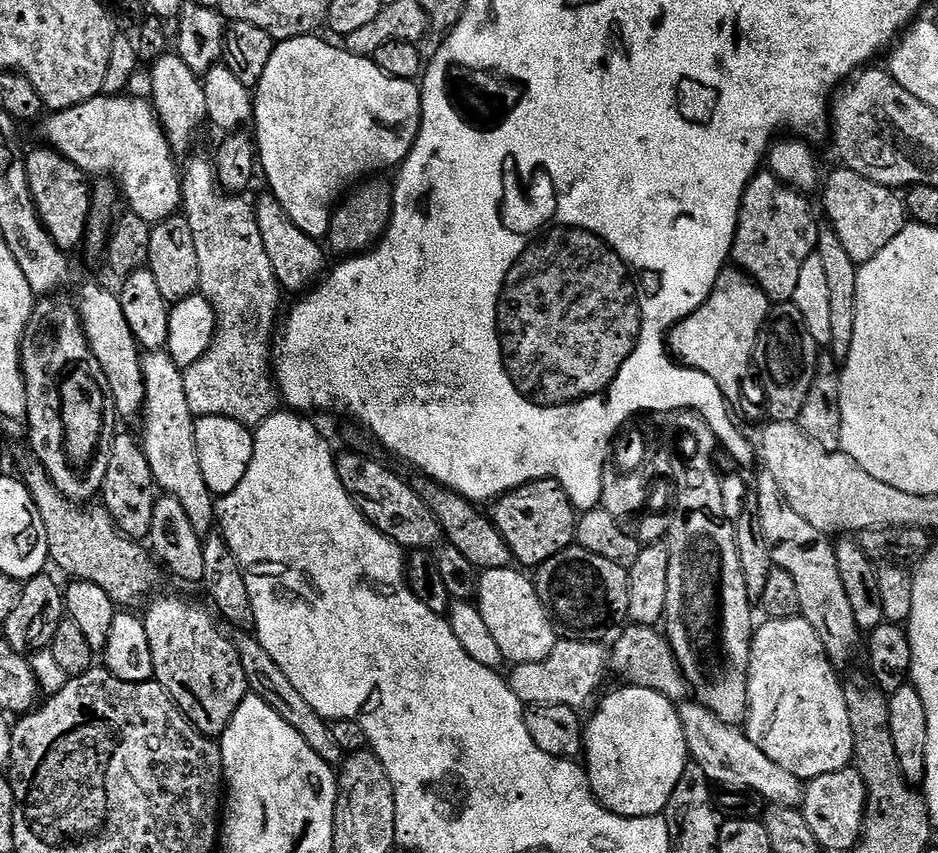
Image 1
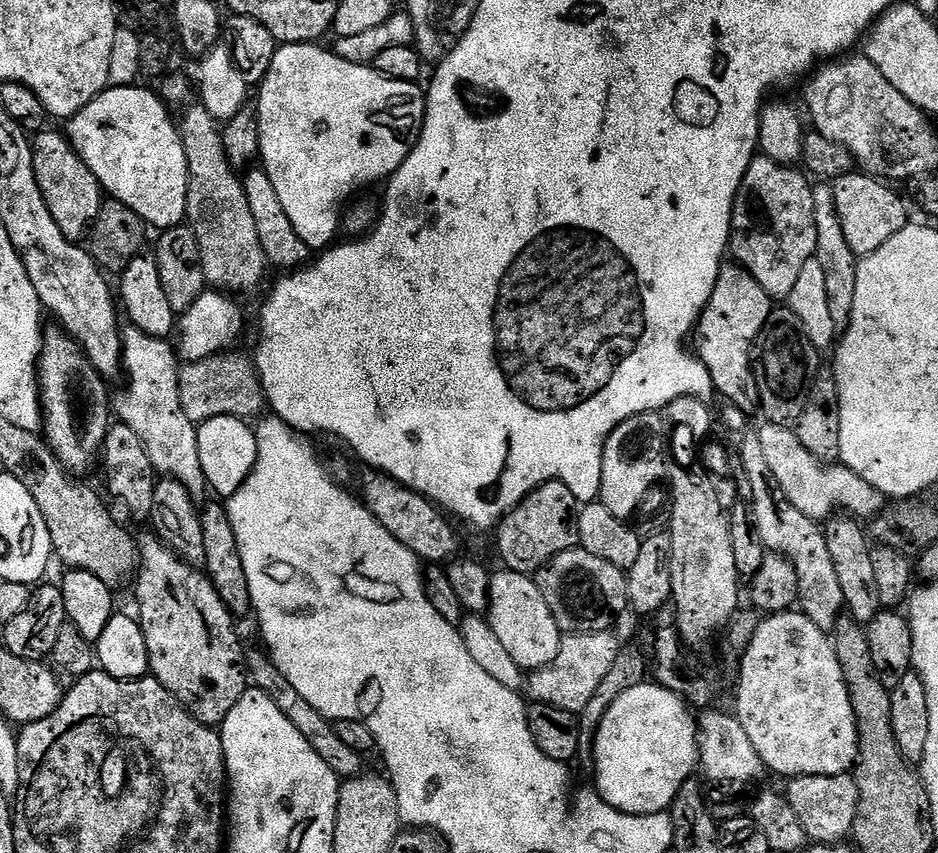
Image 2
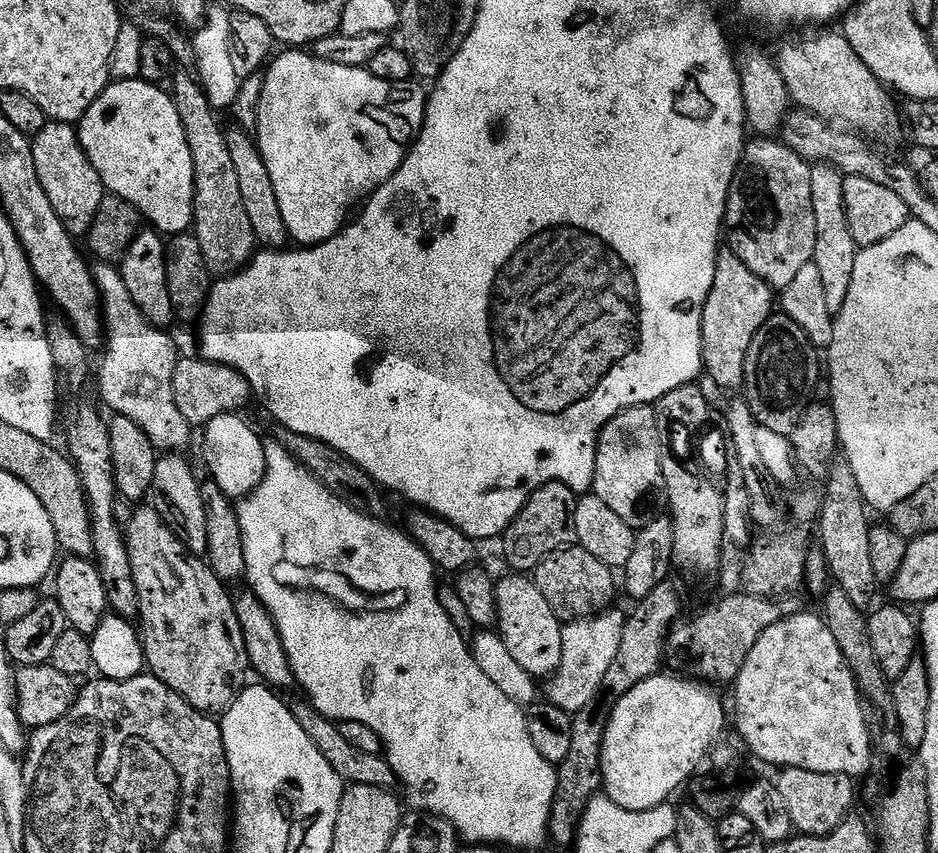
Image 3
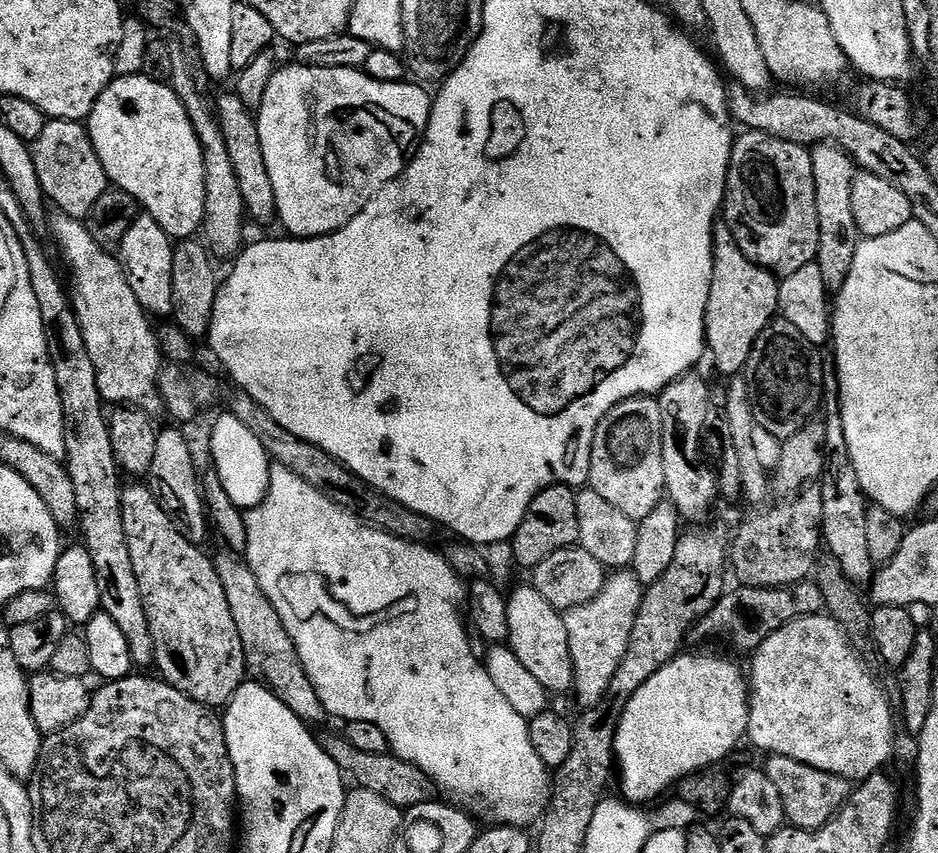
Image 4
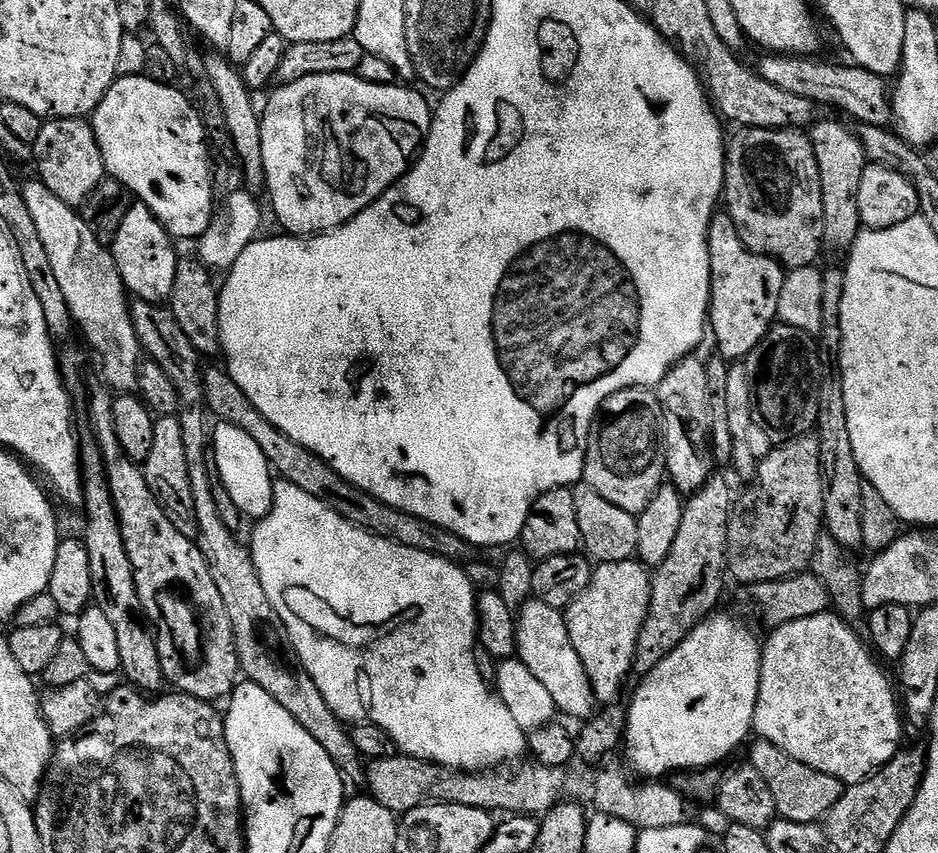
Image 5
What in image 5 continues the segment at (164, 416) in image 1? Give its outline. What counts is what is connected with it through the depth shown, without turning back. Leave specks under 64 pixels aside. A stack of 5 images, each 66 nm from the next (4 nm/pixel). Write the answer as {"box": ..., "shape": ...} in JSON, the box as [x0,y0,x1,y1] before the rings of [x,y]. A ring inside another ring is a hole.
{"box":[22,178,142,394],"shape":[[[39,178],[31,179],[22,184],[26,210],[30,210],[30,218],[34,218],[42,246],[46,246],[54,278],[66,298],[66,306],[70,306],[72,322],[78,326],[86,348],[88,343],[87,351],[96,355],[104,375],[103,383],[116,394],[135,393],[140,383],[142,349],[132,321],[130,293],[124,287],[122,274],[118,274],[112,253],[105,241],[90,230],[77,209],[62,202],[62,198],[54,198],[54,193],[46,190]]]}

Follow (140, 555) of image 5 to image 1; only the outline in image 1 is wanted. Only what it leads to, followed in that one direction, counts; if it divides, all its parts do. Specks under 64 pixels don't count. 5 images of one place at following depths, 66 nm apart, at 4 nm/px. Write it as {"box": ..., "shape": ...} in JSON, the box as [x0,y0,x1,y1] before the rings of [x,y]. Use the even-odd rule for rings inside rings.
{"box":[142,596,249,738],"shape":[[[159,596],[147,605],[148,613],[142,616],[150,642],[153,677],[164,687],[176,709],[203,736],[219,738],[230,718],[234,718],[234,710],[249,695],[246,670],[238,662],[238,650],[207,607],[204,609],[184,596]]]}

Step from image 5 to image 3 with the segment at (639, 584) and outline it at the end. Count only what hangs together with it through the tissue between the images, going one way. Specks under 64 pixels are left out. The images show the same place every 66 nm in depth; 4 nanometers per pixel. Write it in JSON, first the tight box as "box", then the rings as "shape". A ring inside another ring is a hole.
{"box":[547,611,626,714],"shape":[[[616,611],[601,612],[591,620],[569,620],[563,625],[562,662],[547,681],[547,703],[575,714],[594,702],[594,694],[598,694],[598,686],[602,686],[602,678],[610,670],[614,657],[618,655],[618,646],[622,643],[626,616],[623,611]]]}

